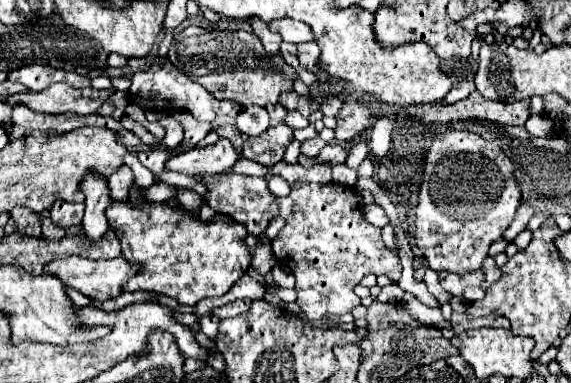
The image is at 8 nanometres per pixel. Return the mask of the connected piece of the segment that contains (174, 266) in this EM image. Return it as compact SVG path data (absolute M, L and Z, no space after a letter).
M116 201L106 210L106 217L120 239L125 259L144 267L124 285L124 291L152 291L184 305L196 305L200 299L228 293L252 261L246 247L248 231L226 215L202 221L184 209L172 209L164 203L142 203L134 208L128 201Z

